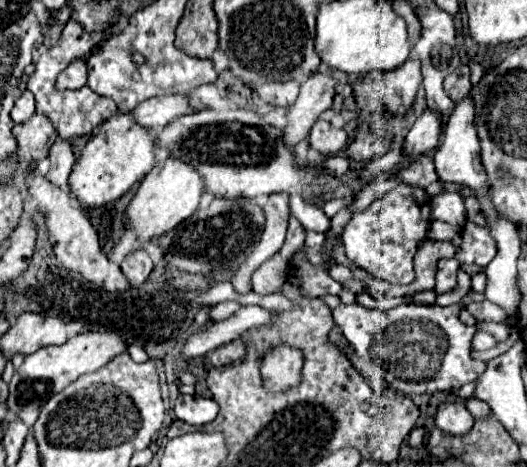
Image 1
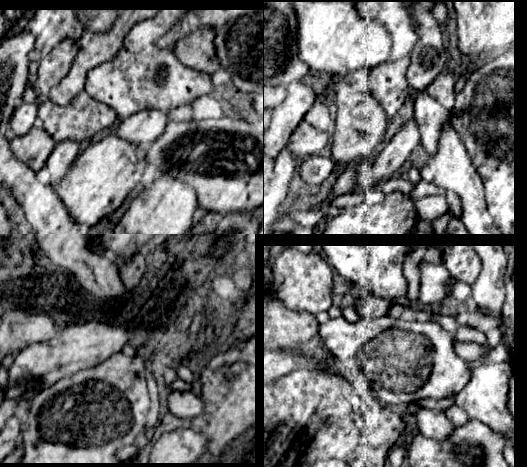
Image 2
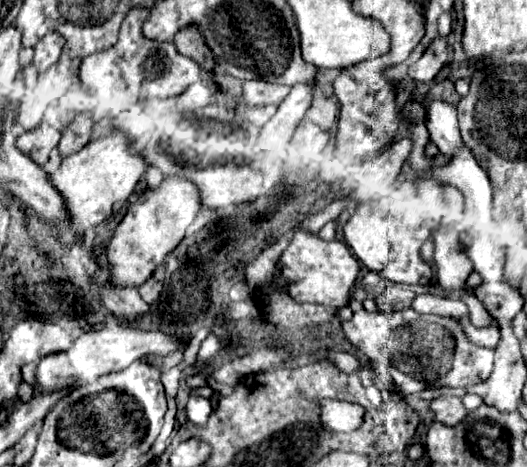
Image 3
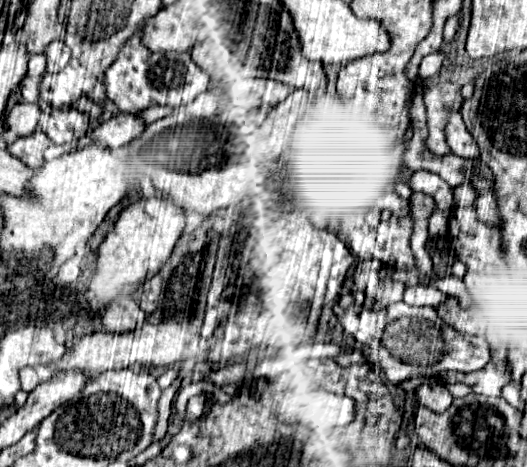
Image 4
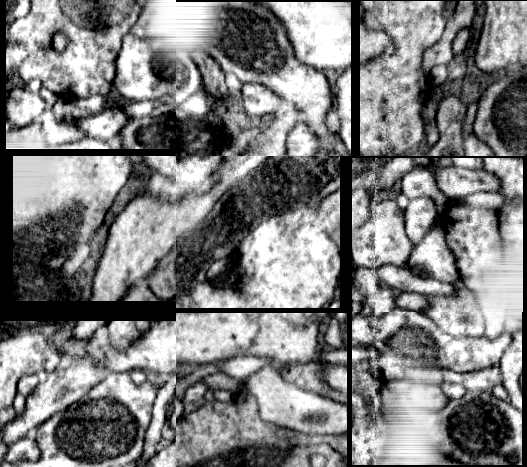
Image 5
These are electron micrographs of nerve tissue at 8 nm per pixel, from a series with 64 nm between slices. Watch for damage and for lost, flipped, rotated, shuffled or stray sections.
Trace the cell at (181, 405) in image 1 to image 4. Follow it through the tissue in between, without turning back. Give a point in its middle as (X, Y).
(196, 404)

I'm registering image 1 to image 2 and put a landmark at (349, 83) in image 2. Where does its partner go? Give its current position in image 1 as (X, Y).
(362, 82)

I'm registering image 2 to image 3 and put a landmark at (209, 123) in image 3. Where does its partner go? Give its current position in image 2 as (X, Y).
(217, 133)

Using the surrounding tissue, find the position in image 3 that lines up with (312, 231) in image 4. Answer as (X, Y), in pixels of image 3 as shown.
(322, 240)

